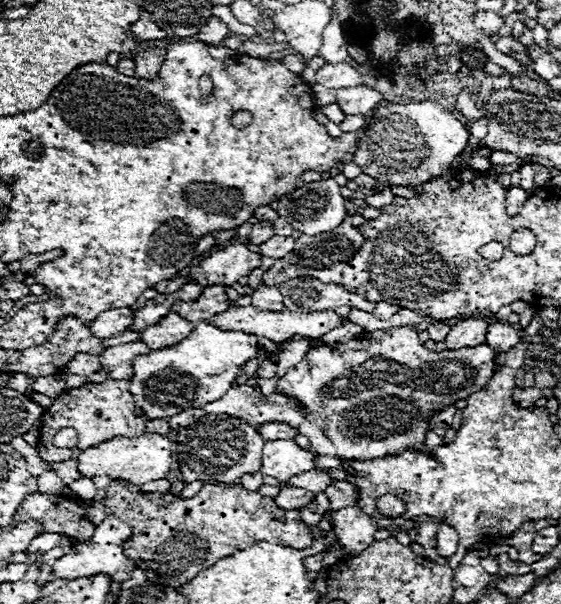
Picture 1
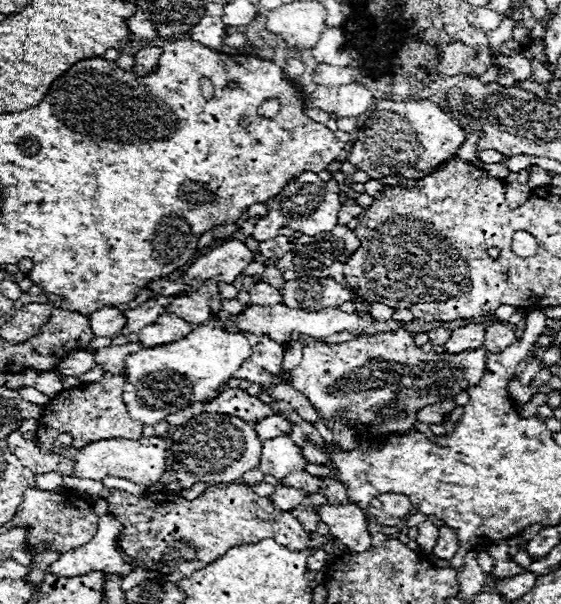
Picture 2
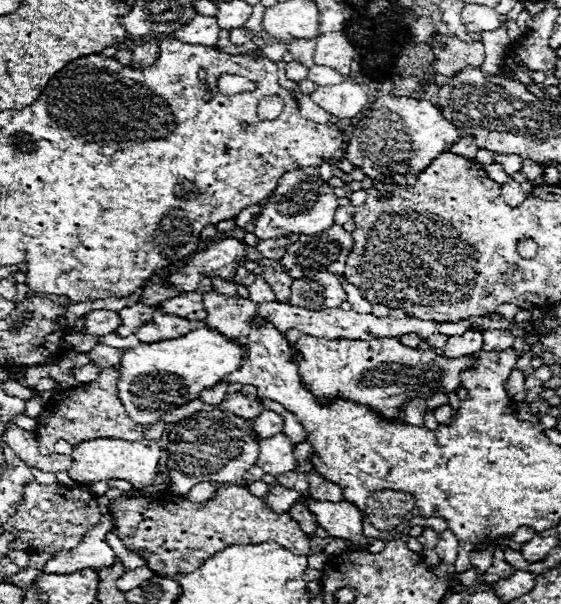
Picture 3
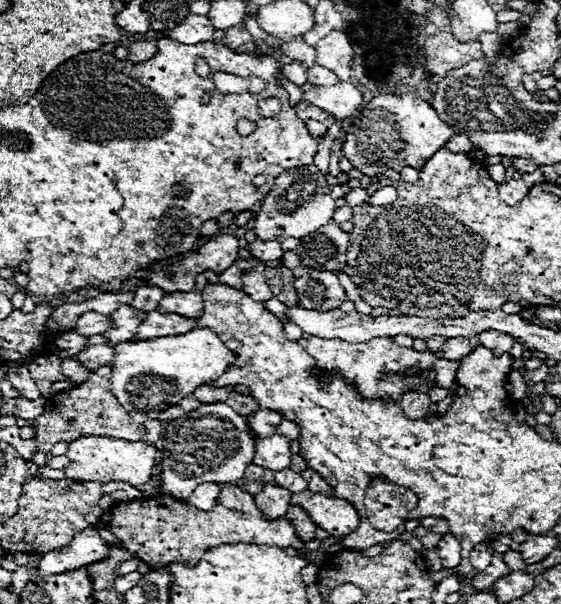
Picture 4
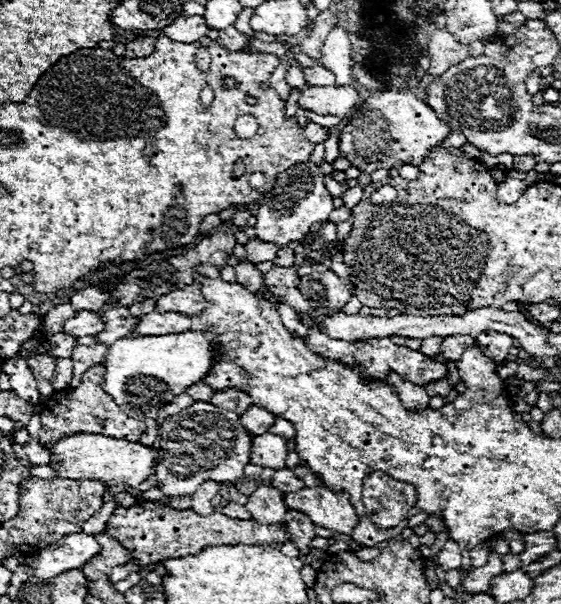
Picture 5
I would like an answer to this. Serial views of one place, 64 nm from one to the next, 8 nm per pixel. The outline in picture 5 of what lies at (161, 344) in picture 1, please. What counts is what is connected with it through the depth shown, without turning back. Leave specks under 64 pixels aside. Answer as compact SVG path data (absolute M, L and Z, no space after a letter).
M150 312L142 316L136 326L136 334L140 336L162 336L162 334L180 334L190 330L190 318L178 312Z

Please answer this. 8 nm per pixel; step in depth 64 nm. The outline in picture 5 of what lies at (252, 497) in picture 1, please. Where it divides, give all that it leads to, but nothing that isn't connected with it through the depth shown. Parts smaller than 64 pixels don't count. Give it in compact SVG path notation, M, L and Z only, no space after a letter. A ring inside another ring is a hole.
M223 484L219 494L228 502L235 502L241 505L246 505L248 496L240 493L234 484ZM138 502L130 508L118 506L108 524L106 536L118 540L126 550L132 552L132 558L140 564L156 564L168 558L186 558L198 556L208 546L222 546L222 544L284 544L288 542L288 530L284 524L260 524L254 518L238 520L230 518L218 510L208 516L202 516L194 510L176 510L168 504L158 502Z

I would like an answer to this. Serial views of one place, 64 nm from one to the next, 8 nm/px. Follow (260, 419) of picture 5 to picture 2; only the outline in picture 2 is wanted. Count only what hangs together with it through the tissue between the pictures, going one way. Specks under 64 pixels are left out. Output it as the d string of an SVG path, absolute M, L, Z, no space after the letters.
M268 416L266 420L260 420L258 426L254 426L254 430L258 432L260 440L270 440L276 436L286 436L290 434L290 422L286 418L280 416Z

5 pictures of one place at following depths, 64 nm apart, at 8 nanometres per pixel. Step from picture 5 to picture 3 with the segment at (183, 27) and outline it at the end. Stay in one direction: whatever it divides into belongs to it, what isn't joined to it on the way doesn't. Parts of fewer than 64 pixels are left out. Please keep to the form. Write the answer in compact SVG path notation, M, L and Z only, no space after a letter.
M196 16L190 24L186 24L186 28L170 34L172 38L178 38L182 42L188 44L202 44L202 46L218 46L218 34L220 34L220 26L216 16Z

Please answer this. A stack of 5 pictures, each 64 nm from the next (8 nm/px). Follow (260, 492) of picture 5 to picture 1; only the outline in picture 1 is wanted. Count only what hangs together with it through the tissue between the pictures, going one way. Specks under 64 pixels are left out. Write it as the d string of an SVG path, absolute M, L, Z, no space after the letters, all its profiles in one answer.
M282 488L280 494L274 498L276 504L284 510L298 510L298 508L304 508L308 506L312 500L314 500L314 492L306 492L304 488Z

